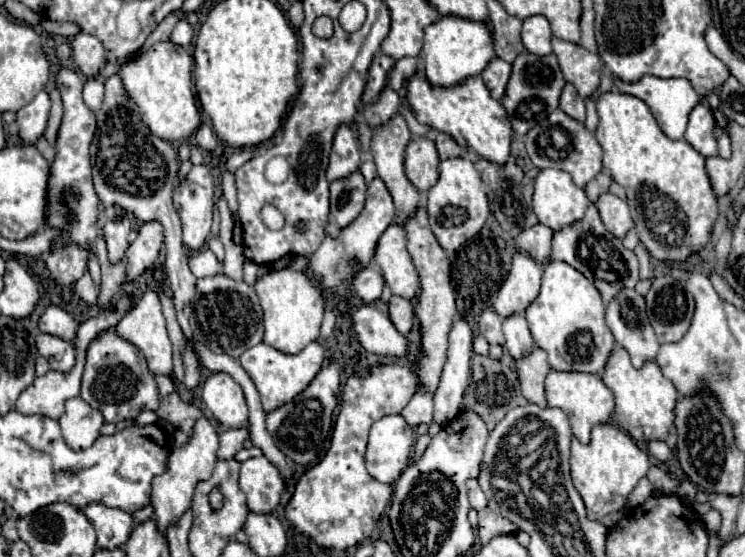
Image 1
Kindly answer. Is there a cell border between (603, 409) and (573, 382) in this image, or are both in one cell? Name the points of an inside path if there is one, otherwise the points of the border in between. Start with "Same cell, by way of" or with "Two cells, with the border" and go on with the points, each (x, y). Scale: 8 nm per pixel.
Same cell, by way of (598, 410), (575, 390)

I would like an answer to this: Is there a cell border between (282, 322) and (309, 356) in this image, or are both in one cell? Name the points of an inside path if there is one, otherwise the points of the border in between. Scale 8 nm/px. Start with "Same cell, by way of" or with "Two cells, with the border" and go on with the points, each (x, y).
Two cells, with the border (282, 354), (295, 355), (296, 353), (302, 351), (304, 347), (307, 347), (310, 343), (312, 343), (312, 341), (319, 340)

